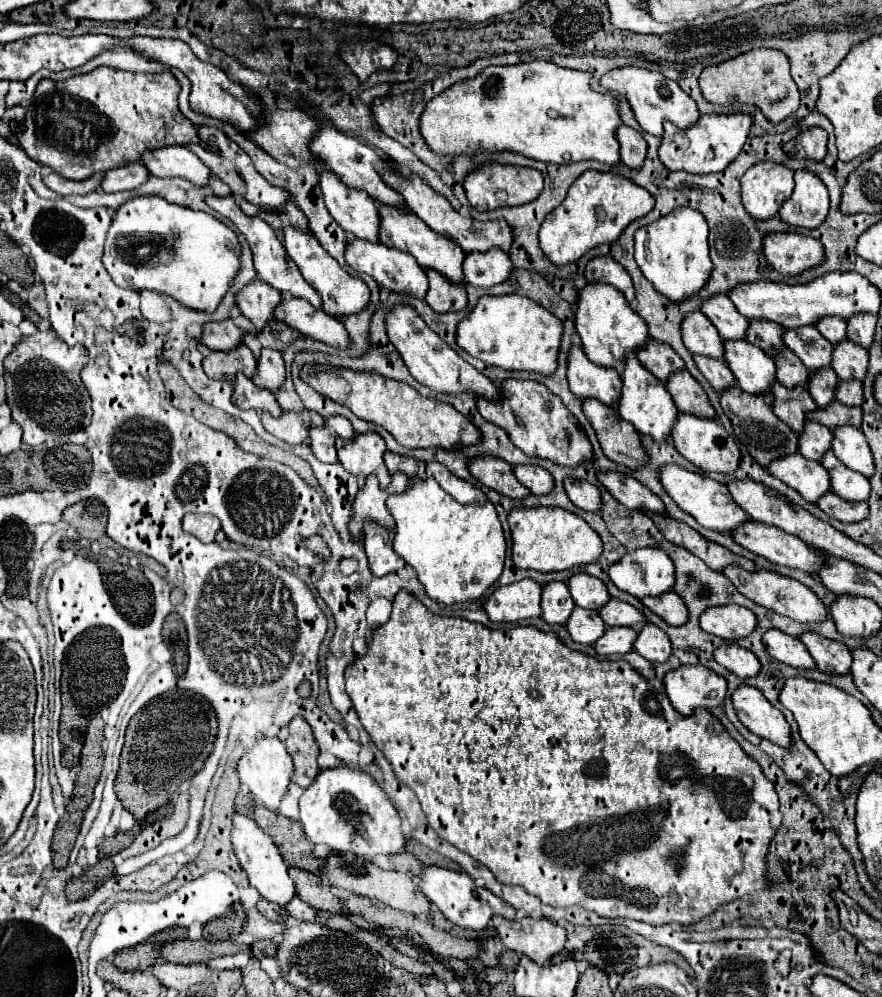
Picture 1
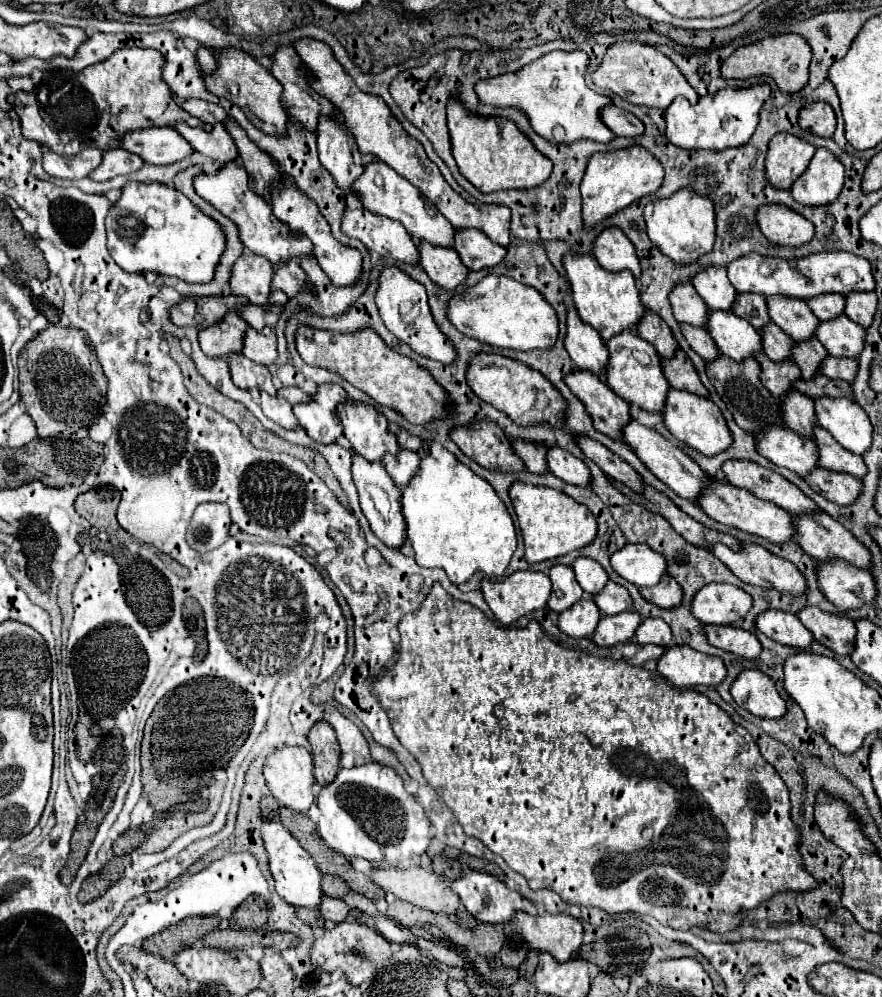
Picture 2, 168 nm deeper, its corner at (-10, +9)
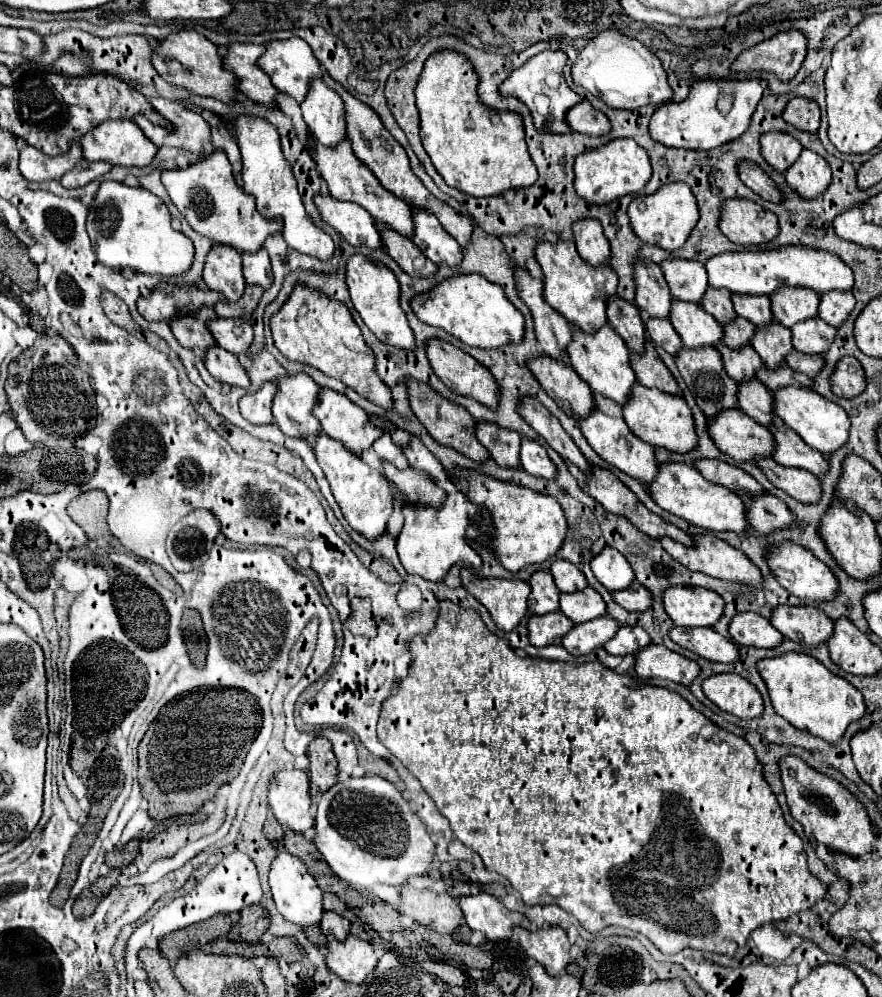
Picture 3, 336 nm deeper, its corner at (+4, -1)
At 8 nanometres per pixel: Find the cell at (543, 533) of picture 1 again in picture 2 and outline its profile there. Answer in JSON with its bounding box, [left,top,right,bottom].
[510,482,598,564]

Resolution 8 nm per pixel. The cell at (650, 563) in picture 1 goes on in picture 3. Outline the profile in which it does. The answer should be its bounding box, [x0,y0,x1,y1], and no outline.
[590,546,634,592]

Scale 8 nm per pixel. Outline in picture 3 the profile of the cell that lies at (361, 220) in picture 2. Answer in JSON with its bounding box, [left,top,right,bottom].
[314,192,382,250]

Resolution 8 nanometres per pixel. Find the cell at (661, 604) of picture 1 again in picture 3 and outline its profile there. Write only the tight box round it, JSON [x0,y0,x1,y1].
[612,582,650,612]

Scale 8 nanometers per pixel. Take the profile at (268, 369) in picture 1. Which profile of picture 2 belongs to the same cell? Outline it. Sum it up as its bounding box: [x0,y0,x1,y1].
[242,326,278,366]

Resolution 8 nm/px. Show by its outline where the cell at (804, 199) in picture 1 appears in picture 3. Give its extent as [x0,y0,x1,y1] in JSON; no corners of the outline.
[786,148,832,198]

